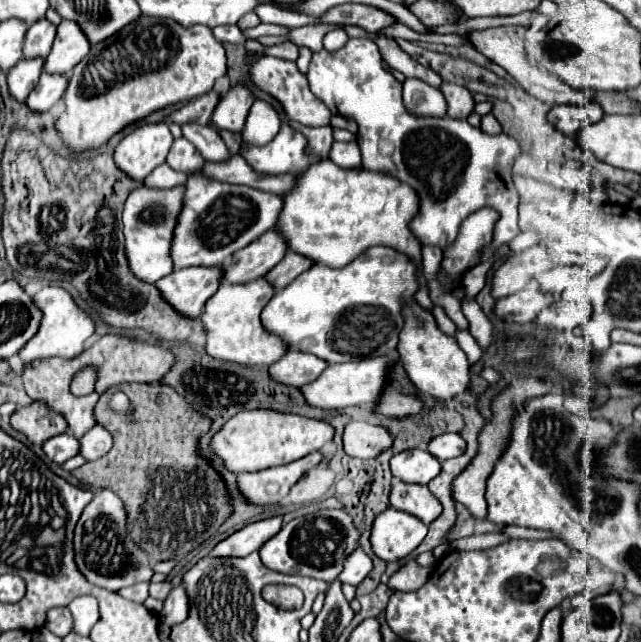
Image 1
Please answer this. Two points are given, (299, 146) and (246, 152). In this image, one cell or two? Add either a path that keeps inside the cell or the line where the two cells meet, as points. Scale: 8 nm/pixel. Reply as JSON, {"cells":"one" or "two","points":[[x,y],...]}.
{"cells":"one","points":[[285,151],[266,160]]}

